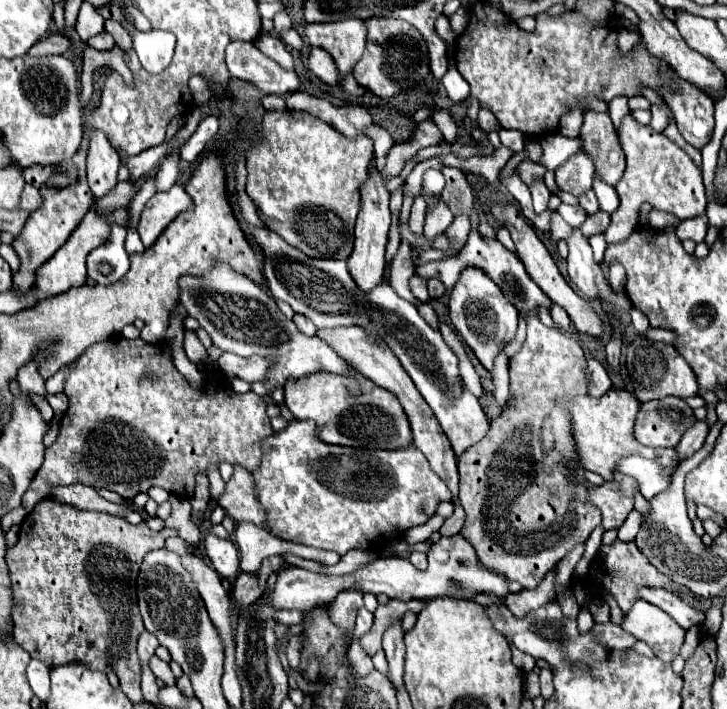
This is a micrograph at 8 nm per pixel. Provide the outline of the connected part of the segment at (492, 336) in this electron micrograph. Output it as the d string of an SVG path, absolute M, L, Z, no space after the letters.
M466 268L460 274L458 284L452 290L450 298L450 320L460 332L464 342L472 348L480 364L492 372L494 358L504 350L504 346L516 336L518 328L518 310L508 302L502 290L478 268Z

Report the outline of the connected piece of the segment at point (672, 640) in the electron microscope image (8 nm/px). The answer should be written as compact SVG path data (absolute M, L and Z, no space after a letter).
M636 600L624 616L622 628L644 640L662 662L672 662L684 644L686 630L680 628L664 610L646 600Z

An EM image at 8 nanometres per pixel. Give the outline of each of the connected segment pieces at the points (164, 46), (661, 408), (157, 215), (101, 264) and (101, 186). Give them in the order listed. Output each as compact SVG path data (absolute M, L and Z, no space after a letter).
M122 20L122 24L132 34L134 50L136 50L140 62L142 62L142 68L150 74L164 72L168 68L172 56L174 56L176 36L172 32L164 32L164 30L140 32L128 20Z
M666 396L640 406L634 436L644 446L674 448L692 422L696 422L696 416L684 400Z
M174 184L166 192L156 192L148 206L144 206L142 216L138 220L138 234L142 238L142 244L150 248L156 238L162 234L162 230L184 210L190 210L192 202L186 190L178 184Z
M110 222L110 234L102 246L92 250L86 258L88 276L98 284L110 284L120 280L128 268L128 254L124 250L126 228Z
M92 130L88 142L88 158L86 158L86 172L88 184L96 198L110 192L118 184L118 168L120 158L118 152L110 146L106 134L102 130Z

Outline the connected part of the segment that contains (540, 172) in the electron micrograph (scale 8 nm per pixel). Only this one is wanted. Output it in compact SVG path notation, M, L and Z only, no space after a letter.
M524 160L520 166L518 166L518 174L520 174L520 178L526 182L526 184L532 184L534 180L542 180L544 178L544 172L546 172L546 168L544 166L540 166L540 164L534 164L534 162L530 162L530 160Z

